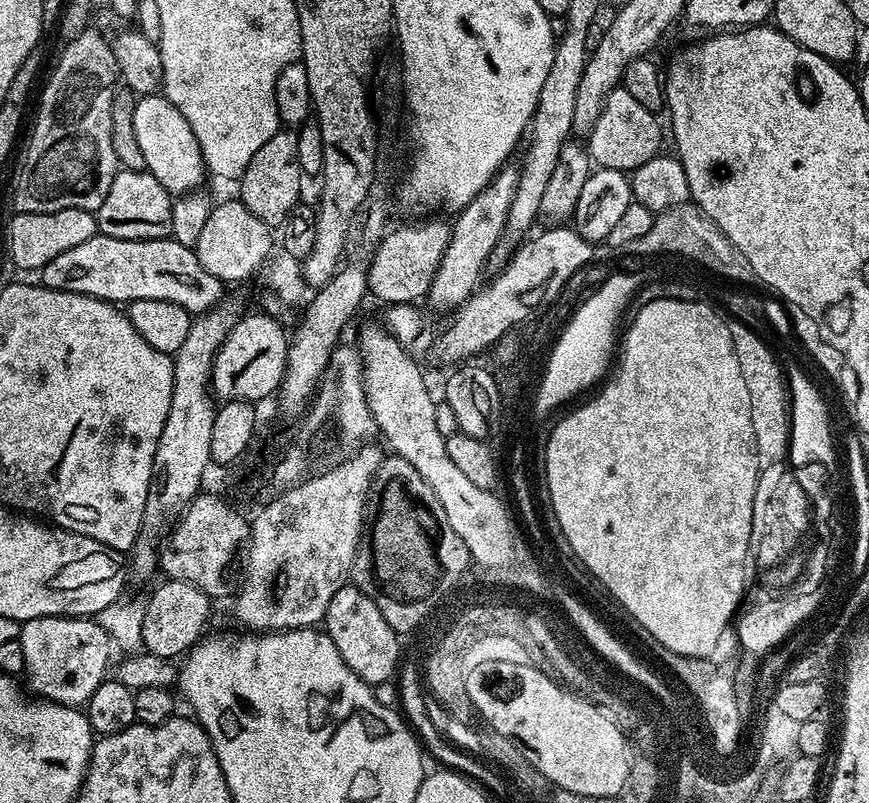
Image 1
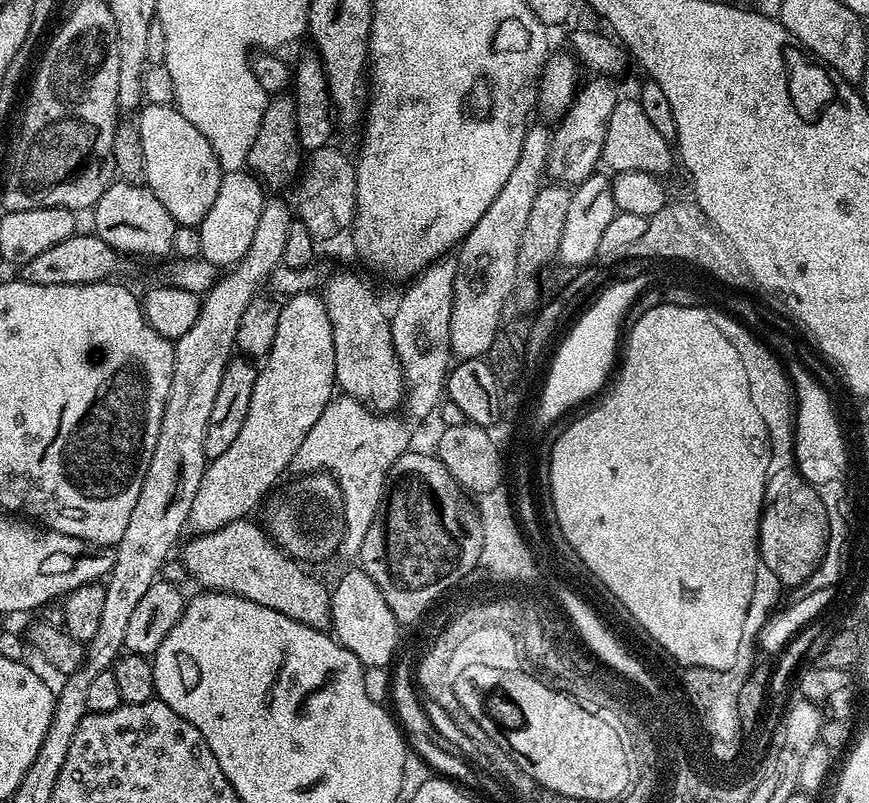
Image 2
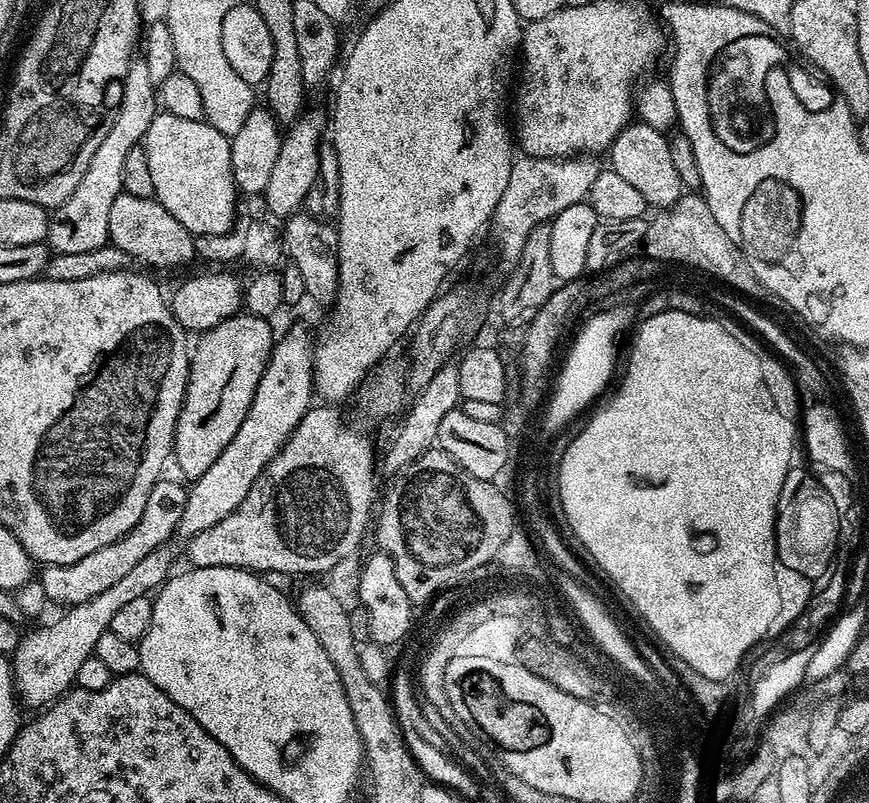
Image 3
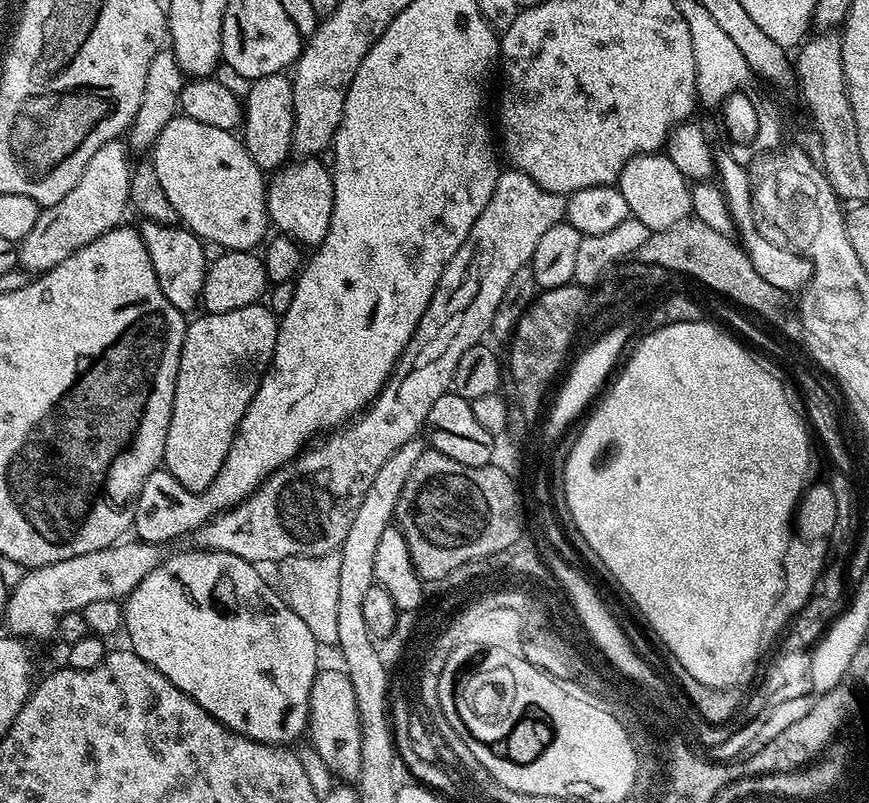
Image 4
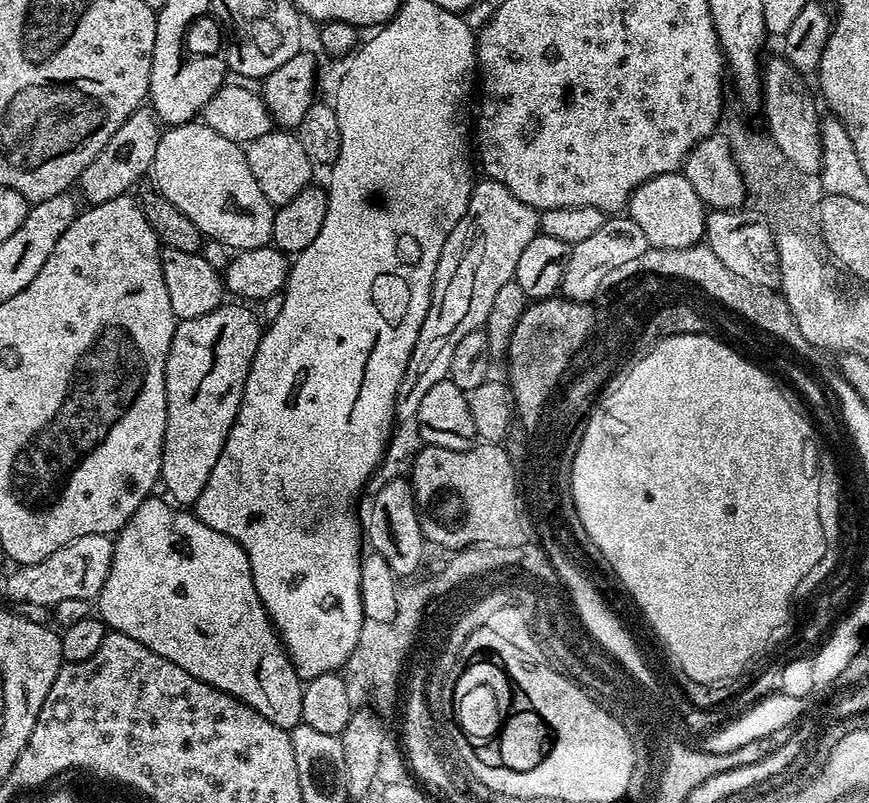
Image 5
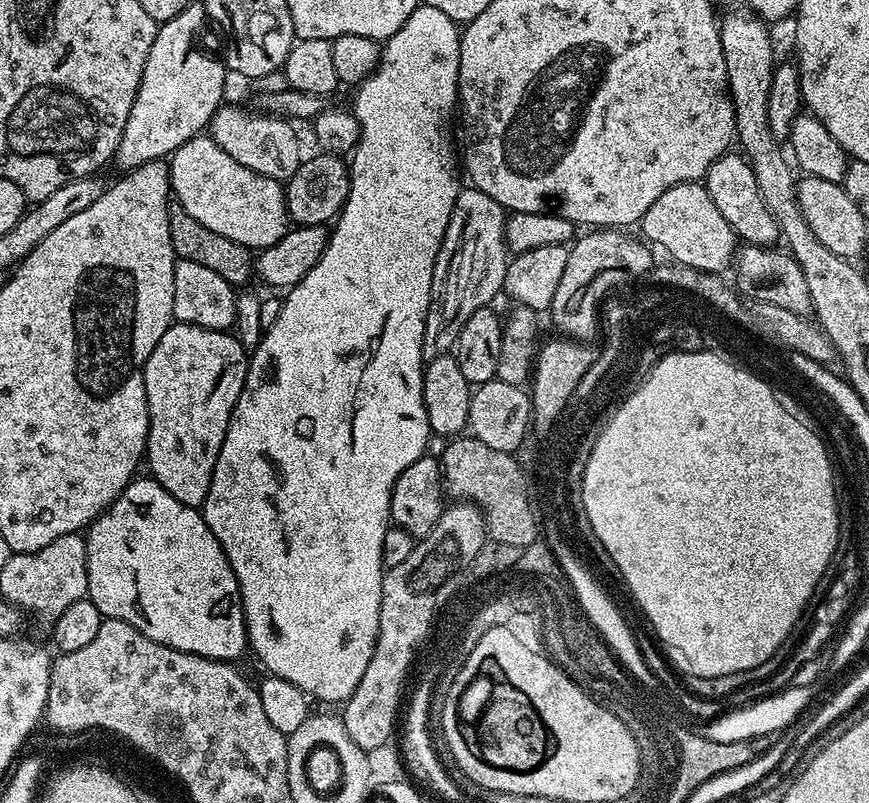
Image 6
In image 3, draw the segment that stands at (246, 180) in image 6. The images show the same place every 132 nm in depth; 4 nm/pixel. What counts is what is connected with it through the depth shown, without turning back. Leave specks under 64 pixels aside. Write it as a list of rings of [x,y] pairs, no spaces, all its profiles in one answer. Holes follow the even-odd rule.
[[[164,110],[150,122],[142,147],[146,150],[150,175],[154,178],[155,200],[166,206],[166,210],[170,210],[193,237],[228,235],[238,217],[231,139],[214,130],[205,119],[190,121]]]

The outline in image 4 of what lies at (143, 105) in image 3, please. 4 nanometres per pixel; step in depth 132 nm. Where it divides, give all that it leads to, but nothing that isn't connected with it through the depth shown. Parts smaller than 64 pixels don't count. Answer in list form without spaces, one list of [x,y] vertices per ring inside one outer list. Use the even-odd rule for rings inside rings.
[[[117,138],[106,142],[100,147],[90,162],[86,162],[86,170],[82,178],[78,178],[78,186],[62,198],[62,202],[47,205],[41,211],[38,222],[34,222],[34,230],[26,234],[24,240],[18,244],[18,260],[21,265],[33,274],[49,272],[58,262],[70,258],[82,246],[94,242],[102,234],[117,227],[124,216],[124,211],[129,211],[130,178],[133,165],[128,164],[128,148],[123,139]]]

